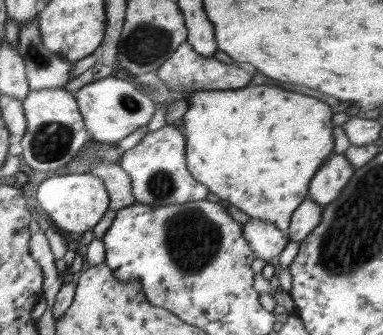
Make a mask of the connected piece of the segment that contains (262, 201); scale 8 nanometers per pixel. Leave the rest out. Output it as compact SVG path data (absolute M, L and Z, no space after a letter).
M256 85L256 87L243 87L240 89L218 89L211 91L194 91L190 93L188 98L182 98L190 104L189 111L184 115L184 136L186 136L186 165L190 176L198 181L201 185L206 185L210 192L216 193L220 199L229 201L249 215L251 219L262 219L268 221L272 225L276 225L283 232L289 228L290 217L298 205L307 198L310 181L316 175L316 171L321 169L324 161L333 155L334 152L334 125L332 125L332 111L326 103L314 99L314 97L306 97L300 93L290 93L278 87L268 87L268 85Z

